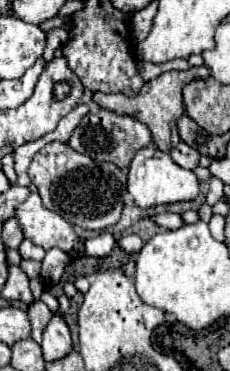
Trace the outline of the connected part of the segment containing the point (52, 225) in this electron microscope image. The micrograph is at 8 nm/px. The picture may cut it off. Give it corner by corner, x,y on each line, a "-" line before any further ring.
34,185
30,189
32,189
30,197
16,209
16,219
20,221
24,237
44,249
58,247
66,253
72,251
78,239
72,225
66,219
62,219
58,213
48,211
42,205

